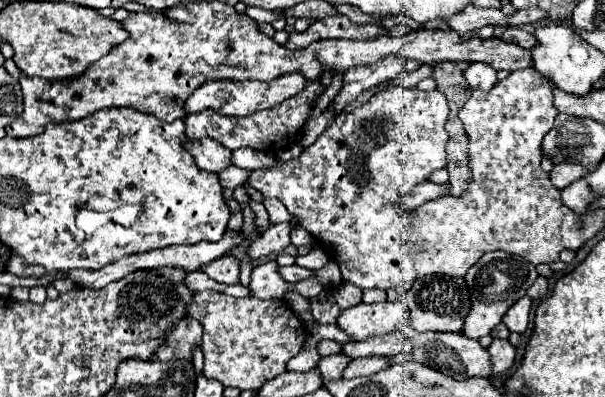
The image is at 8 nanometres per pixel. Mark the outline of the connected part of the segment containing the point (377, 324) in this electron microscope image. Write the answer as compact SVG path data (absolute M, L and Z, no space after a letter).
M402 302L356 304L338 316L338 326L354 340L368 340L372 336L390 334L408 318L408 308Z

